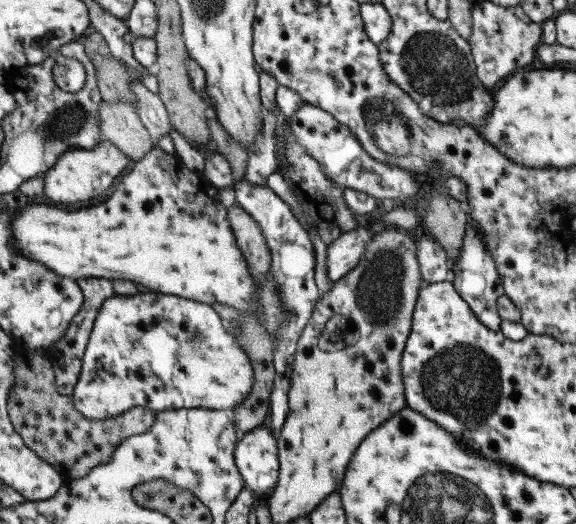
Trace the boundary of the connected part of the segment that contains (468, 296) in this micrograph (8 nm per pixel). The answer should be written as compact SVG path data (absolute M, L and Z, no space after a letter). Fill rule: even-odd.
M467 219L460 255L456 257L449 280L455 287L456 293L468 304L476 319L479 319L480 324L492 331L498 330L501 319L496 311L496 301L503 295L504 289L502 289L498 273L496 273L492 255L484 249L480 235L476 231L476 223L472 219Z

